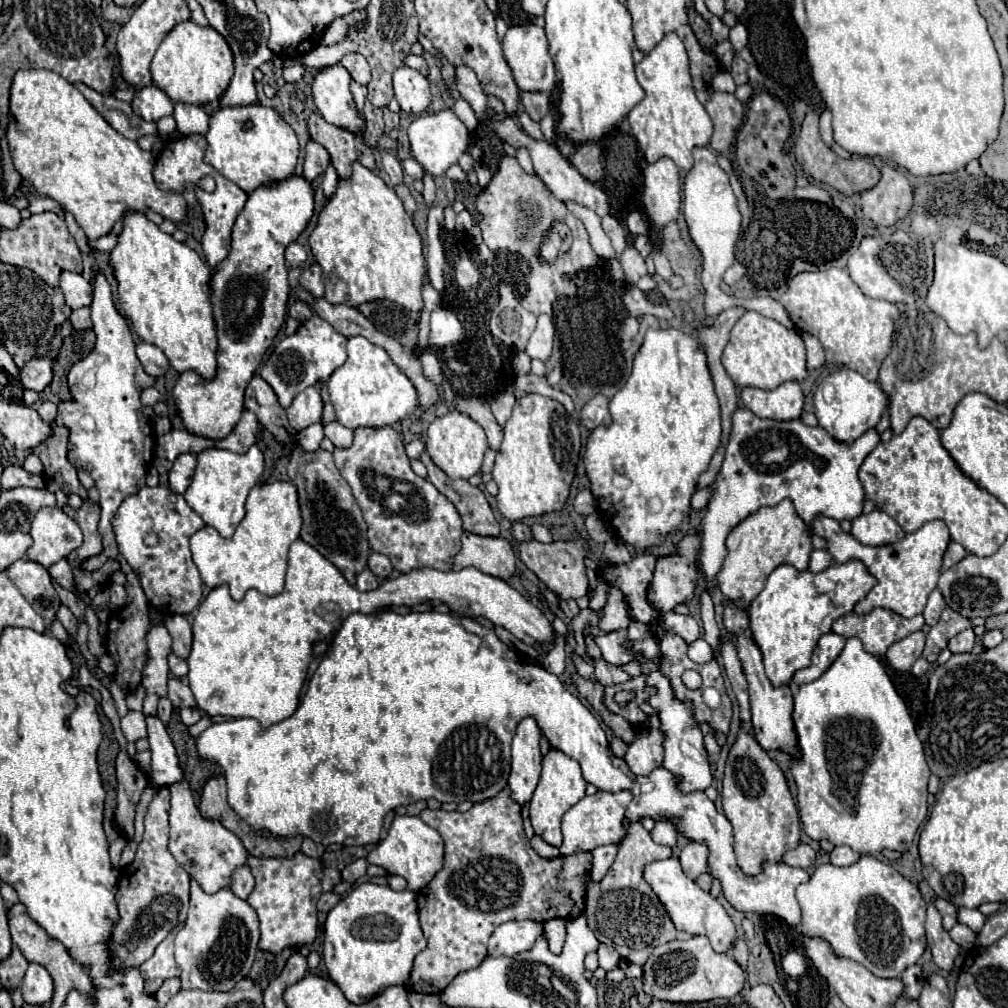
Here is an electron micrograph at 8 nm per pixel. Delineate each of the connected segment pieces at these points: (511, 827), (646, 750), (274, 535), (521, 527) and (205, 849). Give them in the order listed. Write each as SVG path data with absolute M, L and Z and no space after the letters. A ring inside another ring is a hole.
M504 787L496 797L474 803L474 807L466 813L460 811L444 811L444 809L424 809L420 813L420 819L436 829L444 839L444 865L442 869L432 877L432 881L418 891L418 915L420 925L424 931L424 937L428 941L428 947L416 955L414 969L410 973L408 987L418 993L442 993L446 985L462 971L474 969L482 963L482 959L488 955L486 945L492 935L492 931L506 921L512 919L530 919L544 923L554 917L568 917L572 909L572 919L578 917L584 911L584 883L580 881L580 875L590 869L592 855L590 853L574 853L570 857L556 857L552 861L546 861L536 855L536 851L530 847L530 841L524 837L522 817L520 817L520 805L510 799L510 789Z
M650 711L646 731L642 731L634 743L630 743L624 761L634 775L650 775L664 761L664 735L660 735L660 721Z
M286 481L258 485L246 501L246 517L230 539L216 533L214 527L202 527L190 537L192 559L208 587L228 585L232 599L244 599L248 589L258 589L264 595L278 595L284 589L288 547L298 539L302 527L296 487Z
M514 523L514 527L512 527L512 535L514 535L514 539L520 541L520 543L524 543L524 541L532 541L532 539L534 539L534 537L532 537L532 529L530 529L526 523Z
M176 781L170 785L170 841L168 849L172 851L174 859L188 871L192 879L196 879L206 893L216 893L224 887L230 887L232 871L236 867L248 865L248 851L244 849L242 841L228 829L222 827L220 821L208 821L200 817L200 811L192 799L188 781Z

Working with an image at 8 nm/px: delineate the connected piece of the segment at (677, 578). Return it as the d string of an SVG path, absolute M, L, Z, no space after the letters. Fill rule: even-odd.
M684 537L678 543L678 555L658 559L654 579L648 589L648 601L660 613L668 613L678 603L686 603L692 599L696 587L694 559L698 551L700 537Z

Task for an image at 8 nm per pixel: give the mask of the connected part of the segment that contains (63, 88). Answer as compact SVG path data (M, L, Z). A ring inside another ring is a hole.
M26 69L26 71L18 71L14 75L14 81L12 81L12 91L10 91L10 123L8 123L8 129L6 129L6 137L8 137L8 145L10 145L10 153L12 153L12 161L14 161L14 167L16 171L22 175L22 179L30 181L34 187L36 187L36 193L38 195L46 195L46 197L52 197L54 201L58 201L62 207L66 207L78 221L78 225L86 231L88 239L100 239L104 235L108 235L114 227L114 223L118 219L122 219L126 215L126 211L148 211L152 209L154 213L162 215L164 219L170 219L174 223L186 223L186 213L188 213L188 207L186 207L186 201L180 193L174 193L174 191L162 191L158 189L154 177L152 177L152 171L154 171L154 163L156 163L156 157L144 149L138 147L136 141L130 141L126 139L124 135L120 135L116 129L112 129L112 125L108 121L104 121L104 117L84 99L84 95L72 85L68 83L62 75L54 73L54 71L46 71L46 69Z

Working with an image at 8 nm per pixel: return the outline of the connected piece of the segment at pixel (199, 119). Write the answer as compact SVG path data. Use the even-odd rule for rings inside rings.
M174 103L172 117L176 119L176 129L182 135L202 135L208 129L208 115L198 105Z

